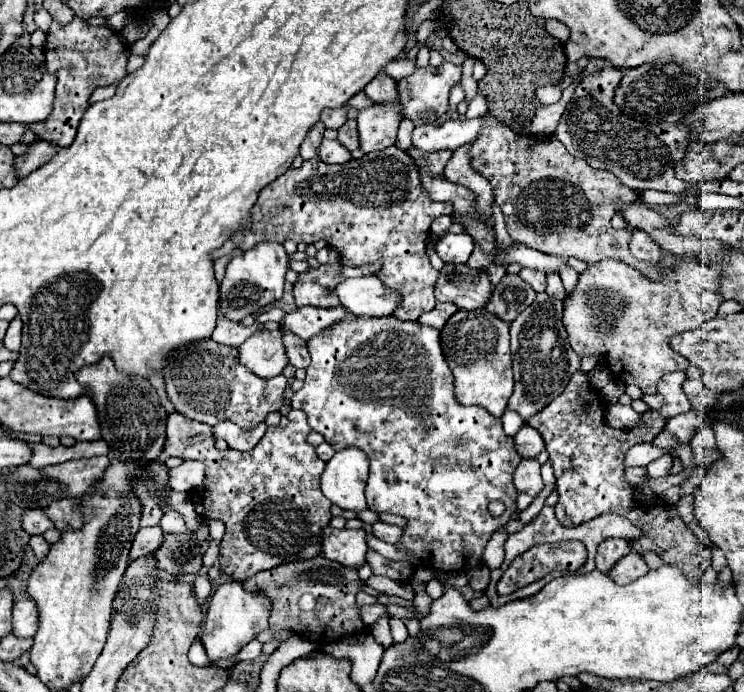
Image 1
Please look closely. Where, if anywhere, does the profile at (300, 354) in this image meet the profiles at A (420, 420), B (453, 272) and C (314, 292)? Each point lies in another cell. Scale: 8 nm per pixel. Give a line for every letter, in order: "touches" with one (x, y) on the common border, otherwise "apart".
A: touches (309, 354)
B: apart
C: apart

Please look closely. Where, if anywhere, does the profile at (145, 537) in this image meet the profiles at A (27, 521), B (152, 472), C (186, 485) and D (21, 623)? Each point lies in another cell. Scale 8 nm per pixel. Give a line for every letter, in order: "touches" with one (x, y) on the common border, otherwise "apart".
A: apart
B: touches (149, 526)
C: apart
D: apart

